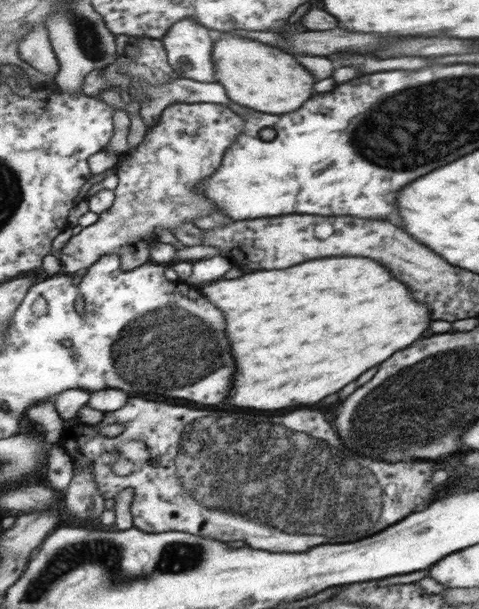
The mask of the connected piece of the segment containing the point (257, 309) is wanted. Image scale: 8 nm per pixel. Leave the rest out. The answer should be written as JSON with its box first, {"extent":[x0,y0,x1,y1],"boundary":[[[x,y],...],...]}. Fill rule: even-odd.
{"extent":[206,256,432,410],"boundary":[[[354,256],[322,258],[322,260],[298,264],[288,270],[262,270],[262,272],[254,272],[254,274],[248,274],[238,280],[220,280],[220,282],[210,284],[206,288],[206,294],[210,294],[210,298],[214,298],[214,302],[218,302],[218,306],[222,306],[222,310],[226,310],[226,318],[230,318],[230,336],[234,338],[234,350],[238,350],[238,362],[242,362],[242,366],[238,366],[238,390],[234,390],[234,398],[230,398],[230,400],[238,406],[260,408],[260,410],[282,410],[282,408],[290,408],[290,404],[298,406],[298,402],[316,404],[322,398],[336,394],[346,384],[350,384],[358,376],[362,376],[366,370],[388,360],[396,350],[410,346],[414,340],[418,340],[430,328],[430,322],[432,322],[430,310],[426,308],[426,304],[416,302],[412,298],[410,290],[400,280],[396,280],[382,264],[378,264],[370,258],[354,258]]]}

